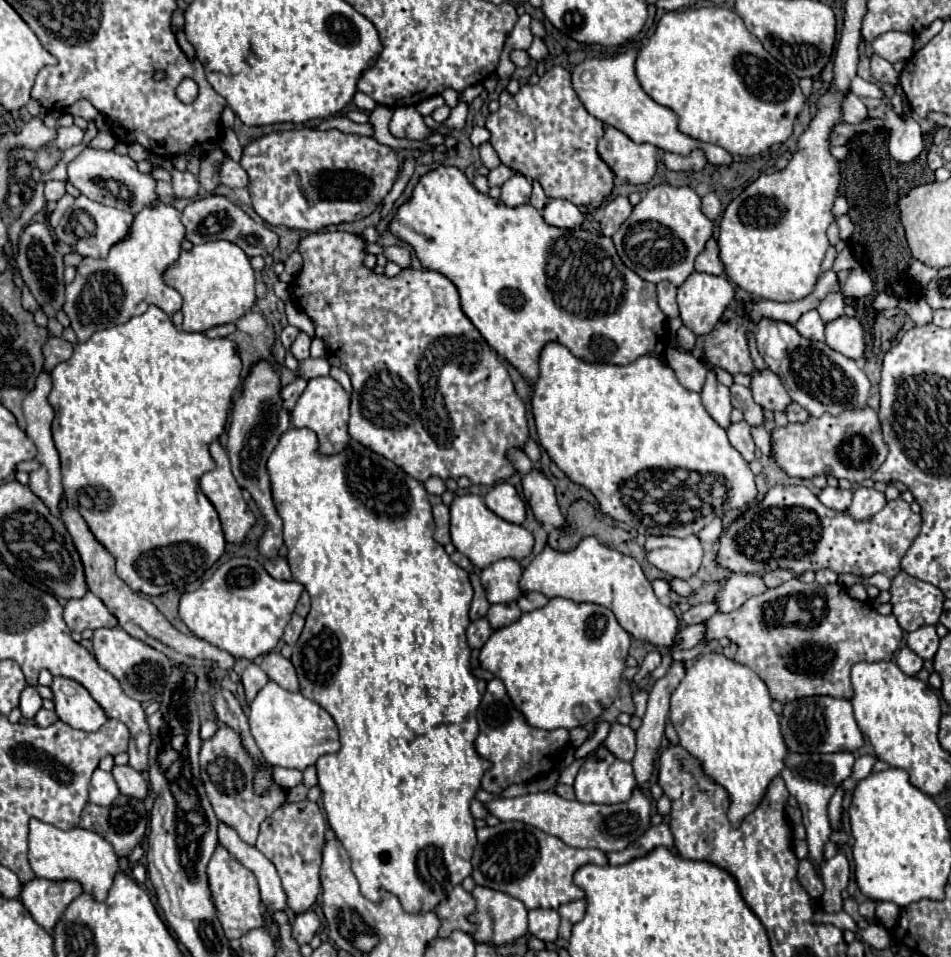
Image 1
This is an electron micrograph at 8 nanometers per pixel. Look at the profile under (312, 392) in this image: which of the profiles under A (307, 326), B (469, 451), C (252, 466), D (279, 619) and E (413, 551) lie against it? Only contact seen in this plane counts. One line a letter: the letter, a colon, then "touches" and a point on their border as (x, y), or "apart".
A: apart
B: touches (348, 418)
C: touches (290, 418)
D: apart
E: touches (317, 441)

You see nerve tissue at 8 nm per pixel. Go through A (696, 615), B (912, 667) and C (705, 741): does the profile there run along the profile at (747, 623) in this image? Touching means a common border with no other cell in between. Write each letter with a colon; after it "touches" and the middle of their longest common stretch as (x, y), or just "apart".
A: touches (711, 616)
B: touches (897, 650)
C: touches (756, 674)

